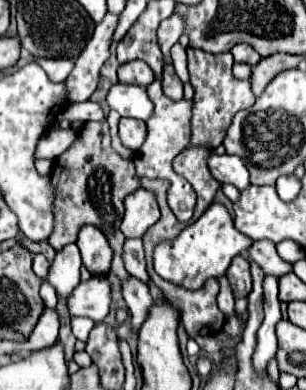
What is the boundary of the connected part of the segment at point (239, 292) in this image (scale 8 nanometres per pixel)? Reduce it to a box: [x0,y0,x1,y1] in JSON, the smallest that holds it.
[226,256,252,298]

